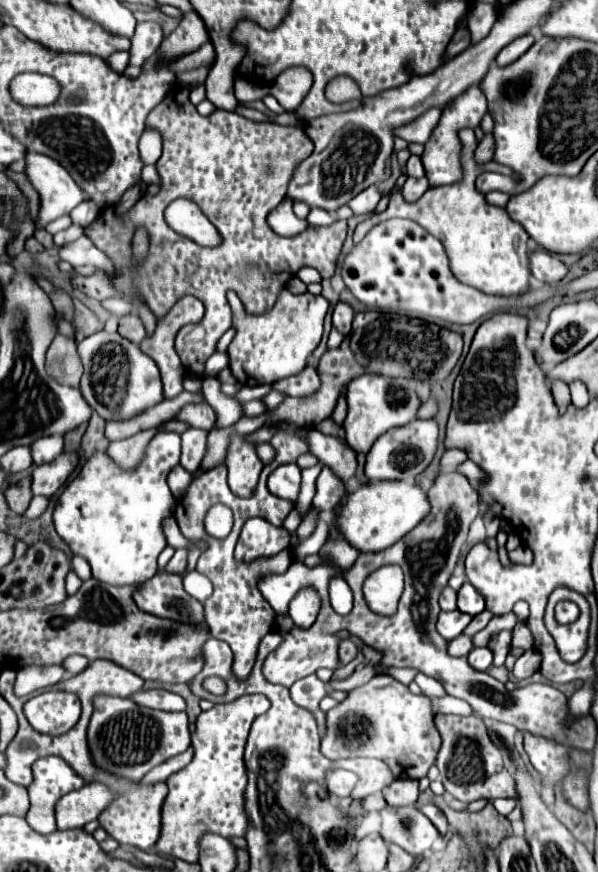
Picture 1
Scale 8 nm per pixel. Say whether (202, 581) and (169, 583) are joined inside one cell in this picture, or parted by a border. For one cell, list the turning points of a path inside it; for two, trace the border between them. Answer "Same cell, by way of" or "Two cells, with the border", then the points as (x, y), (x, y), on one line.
Two cells, with the border (182, 575), (185, 592), (190, 594), (195, 600), (203, 603)

